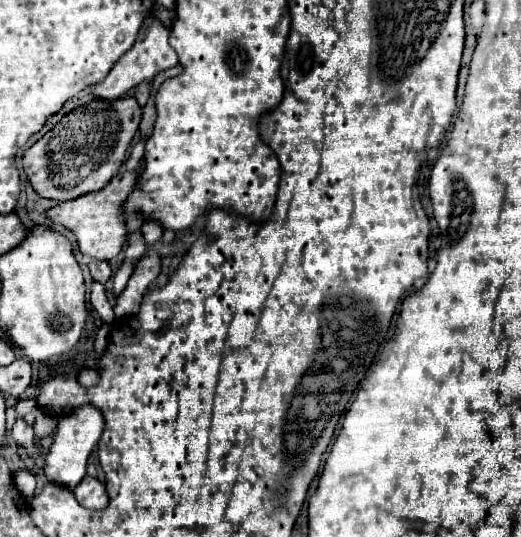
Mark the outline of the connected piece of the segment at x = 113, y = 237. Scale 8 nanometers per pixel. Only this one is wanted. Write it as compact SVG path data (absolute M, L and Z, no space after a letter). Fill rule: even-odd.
M129 170L125 174L117 174L115 178L111 178L111 182L103 190L83 194L81 198L73 198L69 202L61 202L61 204L49 208L45 212L45 216L51 222L63 224L67 230L71 230L77 236L77 244L79 244L81 254L95 258L95 260L111 260L121 252L121 246L127 236L125 218L121 216L121 204L125 202L125 198L133 190L137 176L139 174L129 172Z

